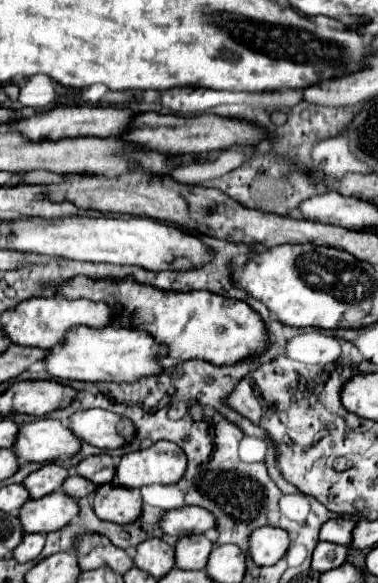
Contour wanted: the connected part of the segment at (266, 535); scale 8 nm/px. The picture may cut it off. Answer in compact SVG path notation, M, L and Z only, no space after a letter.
M257 527L249 535L249 557L255 561L255 565L273 565L277 563L289 547L289 535L287 531L279 527Z

